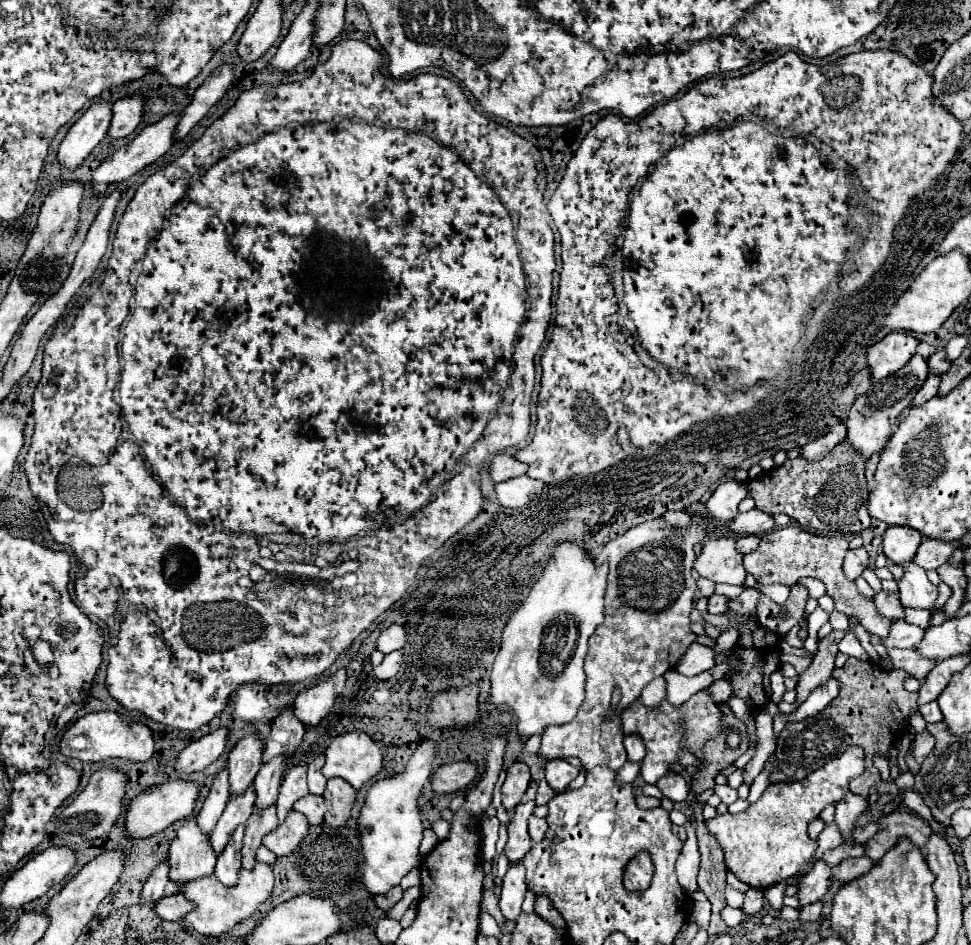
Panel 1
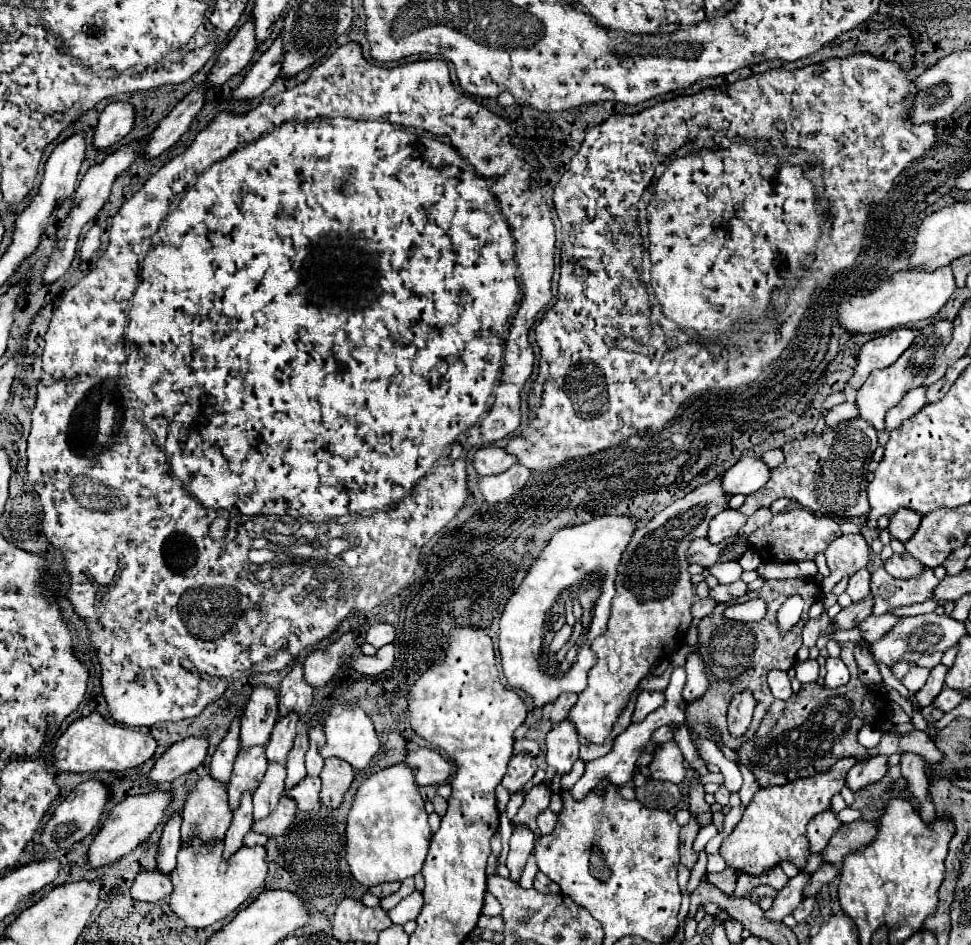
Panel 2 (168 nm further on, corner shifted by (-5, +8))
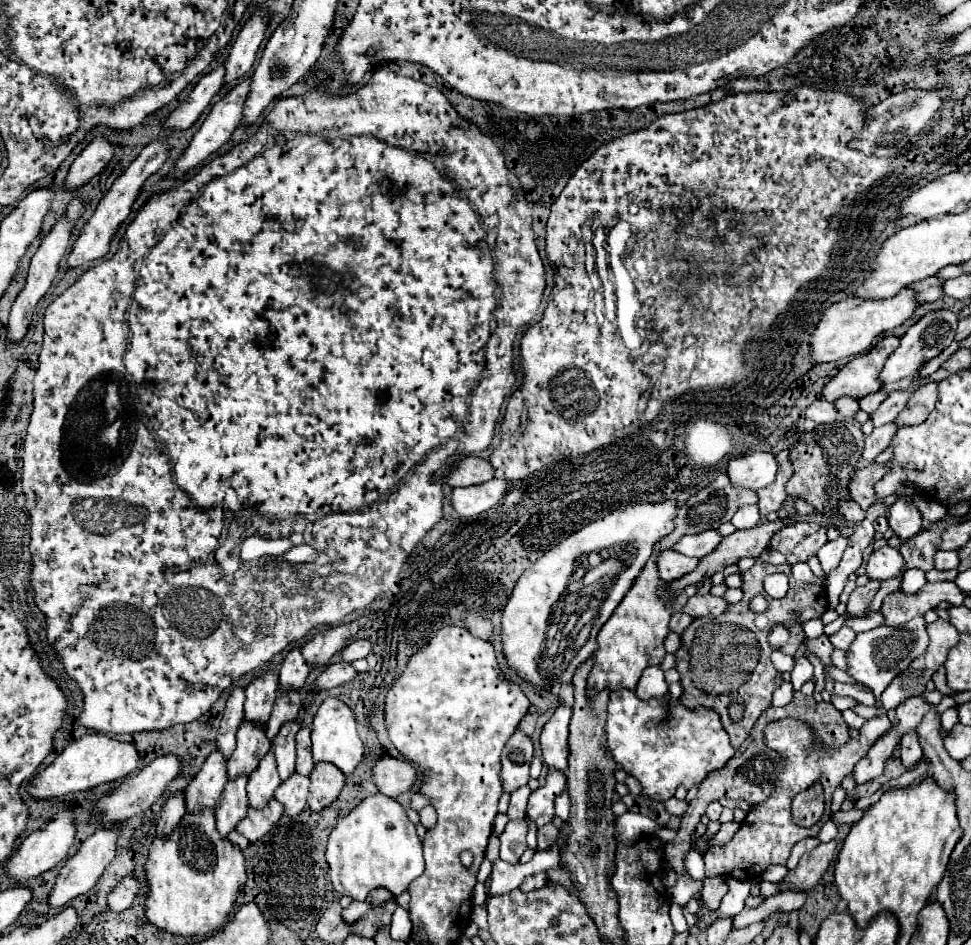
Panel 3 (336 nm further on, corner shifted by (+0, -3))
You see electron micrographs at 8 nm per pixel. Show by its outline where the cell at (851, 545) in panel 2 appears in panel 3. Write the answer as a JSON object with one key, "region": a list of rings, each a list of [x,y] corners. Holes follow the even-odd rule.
{"region":[[[837,537],[835,541],[827,541],[827,543],[821,547],[821,551],[817,553],[817,557],[819,557],[821,567],[823,567],[825,573],[829,573],[831,569],[835,569],[835,567],[839,565],[845,547],[847,547],[847,539],[845,539],[845,537]]]}

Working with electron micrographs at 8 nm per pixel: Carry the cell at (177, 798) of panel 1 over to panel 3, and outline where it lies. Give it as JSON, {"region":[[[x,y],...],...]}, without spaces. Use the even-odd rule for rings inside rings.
{"region":[[[115,827],[101,829],[95,835],[91,835],[87,841],[81,843],[79,851],[71,859],[67,859],[67,863],[61,867],[61,871],[59,871],[59,875],[55,879],[55,885],[53,885],[53,889],[51,889],[49,897],[47,897],[49,907],[53,907],[53,909],[55,907],[65,907],[71,899],[75,899],[77,895],[83,895],[85,891],[89,891],[97,883],[101,873],[115,859],[115,843],[117,843],[117,837],[119,837],[117,833],[119,831]]]}

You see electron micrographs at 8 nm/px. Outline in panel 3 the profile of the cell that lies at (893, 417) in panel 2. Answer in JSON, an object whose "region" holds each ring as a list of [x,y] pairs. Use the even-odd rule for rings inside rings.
{"region":[[[889,423],[889,425],[883,425],[883,427],[873,429],[873,433],[865,437],[865,449],[863,449],[861,459],[865,459],[865,461],[873,461],[883,449],[889,447],[889,443],[891,443],[895,431],[897,431],[895,423]]]}

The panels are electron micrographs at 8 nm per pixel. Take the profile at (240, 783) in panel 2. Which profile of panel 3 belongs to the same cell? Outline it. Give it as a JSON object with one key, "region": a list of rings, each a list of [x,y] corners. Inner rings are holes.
{"region":[[[243,719],[237,731],[237,747],[227,761],[229,777],[239,773],[253,773],[269,749],[271,743],[265,735],[265,727],[257,727],[257,723],[245,723]]]}

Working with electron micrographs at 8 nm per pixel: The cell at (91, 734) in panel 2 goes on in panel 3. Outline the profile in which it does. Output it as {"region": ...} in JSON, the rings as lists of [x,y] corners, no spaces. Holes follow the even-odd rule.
{"region":[[[93,733],[85,735],[79,741],[73,741],[65,747],[65,751],[39,775],[35,775],[30,781],[31,787],[26,787],[27,792],[33,799],[53,799],[53,797],[65,797],[75,791],[85,791],[91,787],[97,787],[101,783],[113,783],[119,777],[125,777],[135,771],[139,763],[139,753],[133,743],[123,743],[113,737]]]}

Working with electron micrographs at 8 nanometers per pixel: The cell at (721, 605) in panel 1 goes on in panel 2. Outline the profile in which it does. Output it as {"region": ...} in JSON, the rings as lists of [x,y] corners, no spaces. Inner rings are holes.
{"region":[[[710,596],[708,598],[702,598],[702,600],[696,600],[694,606],[692,606],[692,616],[694,618],[704,618],[704,616],[712,614],[714,608],[716,608],[716,602]]]}

